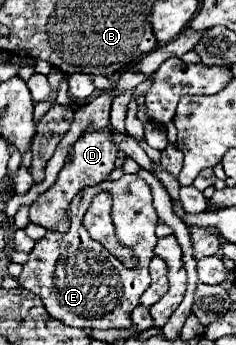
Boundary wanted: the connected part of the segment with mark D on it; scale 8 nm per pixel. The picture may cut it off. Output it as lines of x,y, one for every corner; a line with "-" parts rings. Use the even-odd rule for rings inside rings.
88,126
86,132
72,144
72,156
66,158
62,170
58,172
56,182
46,192
42,192
36,198
36,202
30,206
30,220
34,224
44,226
44,228
52,228
52,230
58,230
58,232
68,232
70,224
68,224
68,218
64,216
64,212
68,210
70,200
82,188
100,184
112,172
114,162
116,162
116,154
118,154
118,148
112,142
112,130
108,126
106,128

